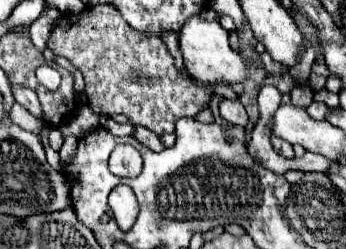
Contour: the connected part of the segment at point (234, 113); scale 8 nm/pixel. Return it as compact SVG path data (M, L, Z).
M222 98L222 102L220 102L220 116L224 120L228 120L230 124L246 126L246 122L248 122L246 110L244 110L244 106L242 106L242 102L238 98L234 98L234 100Z

